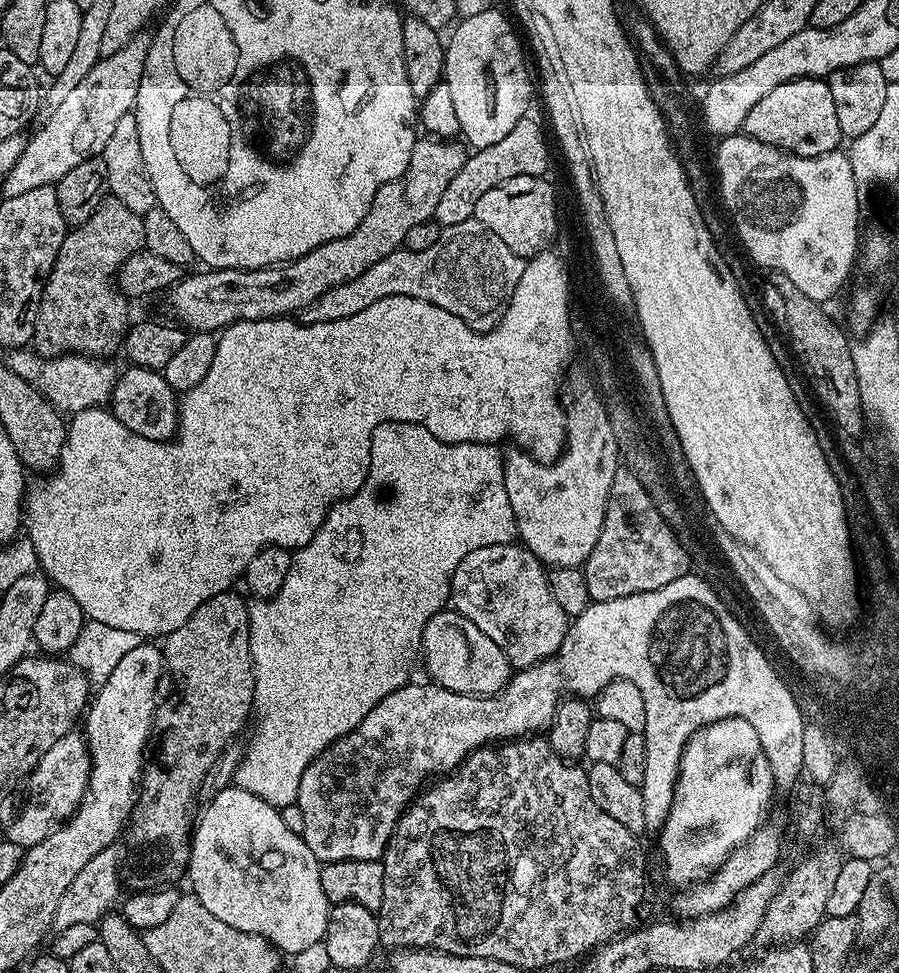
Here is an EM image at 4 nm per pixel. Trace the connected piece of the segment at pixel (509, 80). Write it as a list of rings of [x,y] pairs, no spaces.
[[[490,7],[482,14],[463,17],[451,29],[452,37],[447,37],[444,50],[442,82],[450,86],[460,136],[469,145],[472,143],[473,149],[494,146],[494,142],[506,138],[506,134],[529,115],[528,107],[532,104],[534,80],[528,77],[520,40],[511,22],[496,11],[495,7]]]

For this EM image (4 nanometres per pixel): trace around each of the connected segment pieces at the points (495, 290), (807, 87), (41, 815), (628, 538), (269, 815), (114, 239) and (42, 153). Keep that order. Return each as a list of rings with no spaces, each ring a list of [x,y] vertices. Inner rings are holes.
[[[470,219],[466,222],[447,225],[441,231],[438,242],[425,252],[409,252],[401,250],[382,258],[382,262],[374,262],[358,278],[350,278],[350,282],[342,282],[342,286],[334,286],[334,290],[326,290],[322,298],[314,301],[302,313],[305,324],[330,322],[338,318],[350,318],[350,314],[358,314],[358,310],[366,310],[366,306],[374,306],[374,302],[382,302],[387,296],[405,296],[406,298],[422,298],[422,302],[430,302],[434,306],[442,306],[442,310],[450,310],[462,322],[466,322],[475,332],[488,332],[496,328],[506,314],[510,298],[514,294],[514,286],[518,286],[518,278],[522,278],[525,257],[514,254],[494,230],[486,230],[482,222]]]
[[[824,78],[791,80],[770,90],[770,94],[760,99],[750,114],[746,114],[742,132],[794,156],[825,156],[827,152],[837,151],[842,143],[834,98]]]
[[[79,731],[67,732],[42,758],[32,767],[26,777],[28,784],[28,801],[24,809],[8,824],[6,838],[25,850],[38,846],[54,830],[58,830],[61,823],[68,819],[80,807],[84,790],[88,787],[88,772],[92,762],[88,758],[87,743]]]
[[[619,468],[614,474],[614,486],[610,490],[602,534],[598,536],[594,550],[590,550],[590,558],[582,565],[582,571],[586,578],[586,588],[590,590],[590,596],[594,602],[610,602],[614,598],[630,598],[630,594],[658,590],[678,578],[689,575],[689,550],[680,544],[675,544],[671,532],[668,532],[668,528],[664,527],[660,518],[656,516],[656,512],[653,512],[643,489],[632,476],[627,472],[622,472]]]
[[[224,786],[224,789],[213,798],[212,805],[204,813],[202,812],[199,813],[198,819],[195,821],[188,854],[186,876],[187,879],[192,879],[191,895],[196,896],[198,902],[202,902],[202,906],[206,906],[206,910],[210,910],[210,914],[214,914],[214,918],[226,922],[226,926],[234,926],[234,930],[258,934],[271,942],[274,947],[280,949],[281,953],[299,954],[302,950],[307,950],[309,946],[321,943],[328,925],[328,910],[330,907],[326,894],[322,894],[322,878],[320,877],[322,865],[320,861],[314,858],[310,846],[306,846],[303,835],[286,826],[286,822],[281,816],[281,809],[275,808],[272,804],[267,804],[262,798],[258,798],[246,790],[235,786]]]
[[[105,195],[86,222],[75,225],[64,235],[36,308],[35,343],[40,343],[39,347],[48,354],[108,358],[111,352],[119,353],[130,327],[130,300],[114,286],[113,280],[122,262],[130,254],[142,251],[145,251],[143,215],[118,202],[116,196]]]
[[[141,30],[126,42],[120,50],[114,50],[109,56],[101,55],[100,60],[74,86],[67,98],[62,98],[58,106],[51,109],[44,120],[44,125],[31,137],[27,137],[18,162],[6,174],[2,182],[3,198],[15,198],[17,194],[26,194],[26,190],[34,190],[38,186],[56,185],[57,182],[74,166],[82,166],[82,162],[99,157],[103,153],[106,141],[115,129],[122,114],[133,111],[136,107],[138,86],[142,82],[142,70],[146,66],[146,54],[152,45],[153,33]]]

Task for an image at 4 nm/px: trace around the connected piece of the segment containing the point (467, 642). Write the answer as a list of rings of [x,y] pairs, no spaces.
[[[455,610],[434,614],[422,630],[420,652],[424,668],[440,687],[471,696],[496,696],[514,675],[514,666],[494,638],[486,638],[470,618]]]

